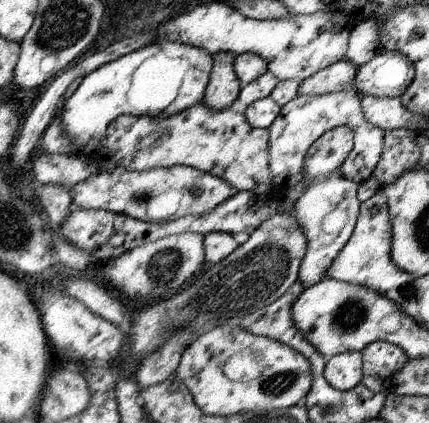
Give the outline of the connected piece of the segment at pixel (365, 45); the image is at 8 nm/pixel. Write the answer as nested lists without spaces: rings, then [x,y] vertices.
[[[374,18],[357,21],[349,35],[349,44],[345,59],[350,60],[357,68],[367,64],[373,56],[382,51],[379,42],[379,22]]]

